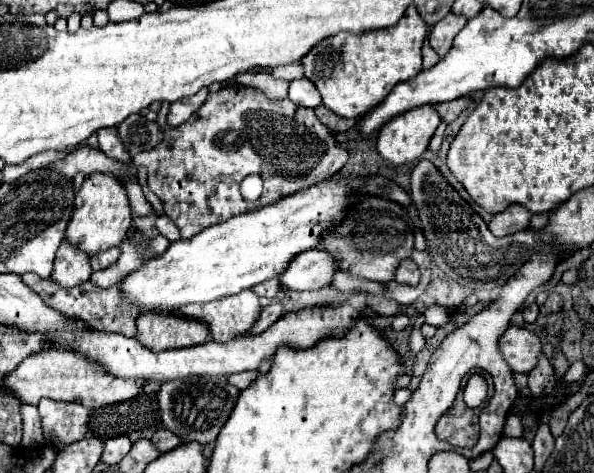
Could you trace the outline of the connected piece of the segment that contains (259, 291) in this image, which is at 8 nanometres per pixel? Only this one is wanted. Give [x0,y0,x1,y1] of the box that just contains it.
[253,279,281,299]

